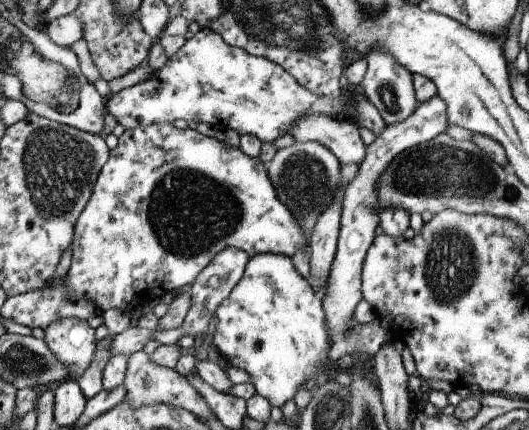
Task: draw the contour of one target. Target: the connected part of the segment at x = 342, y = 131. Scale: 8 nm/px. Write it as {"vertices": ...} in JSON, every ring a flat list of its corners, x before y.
{"vertices":[[320,113,302,115,286,131,295,142,317,141,329,149,341,165,357,165,364,159,365,145,360,140,359,128,352,120,326,117]]}

